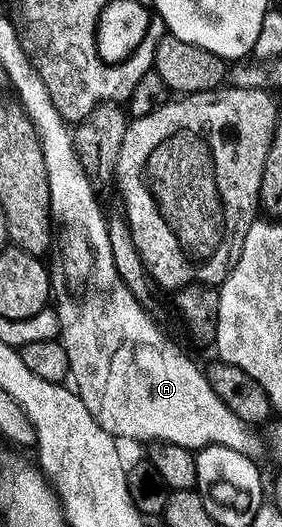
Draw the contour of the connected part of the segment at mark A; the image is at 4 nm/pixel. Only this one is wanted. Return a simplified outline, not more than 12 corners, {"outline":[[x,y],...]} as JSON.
{"outline":[[67,121],[37,125],[74,231],[56,300],[69,379],[119,441],[264,440],[122,281]]}

